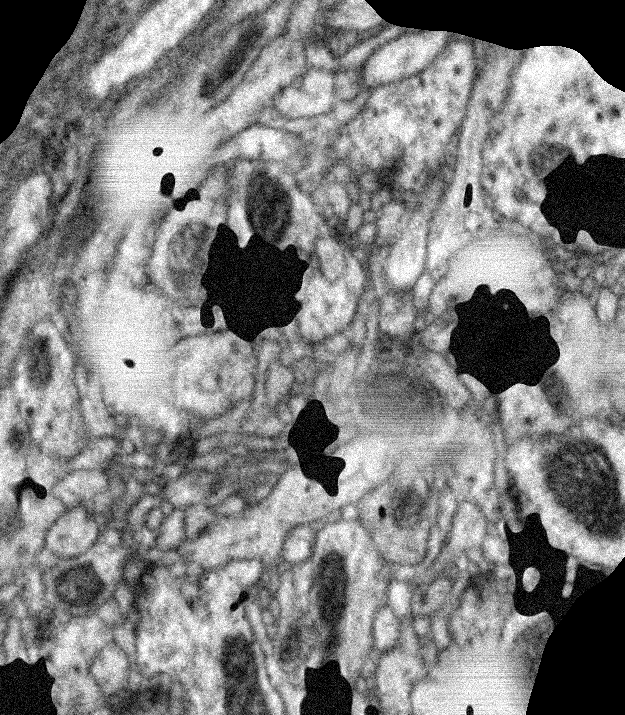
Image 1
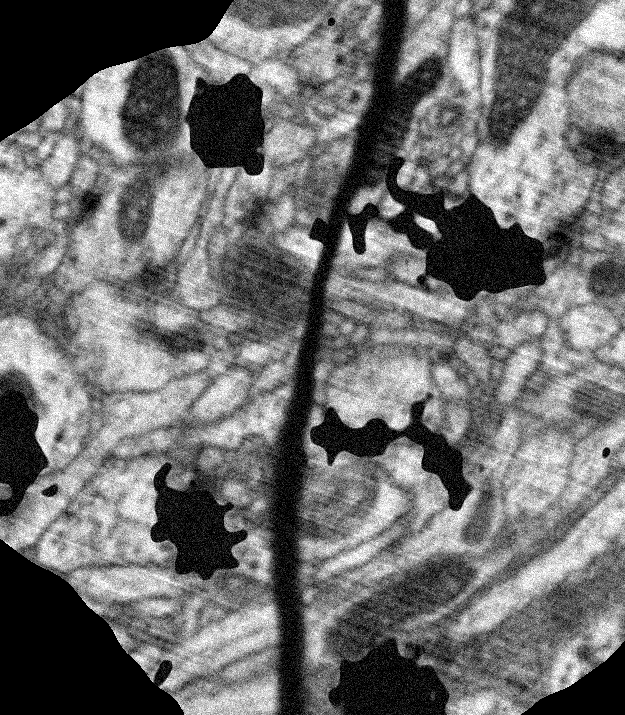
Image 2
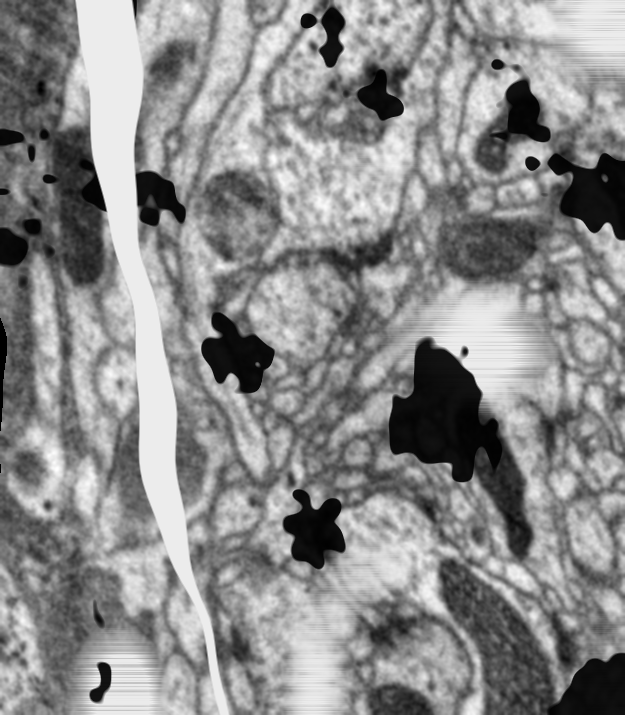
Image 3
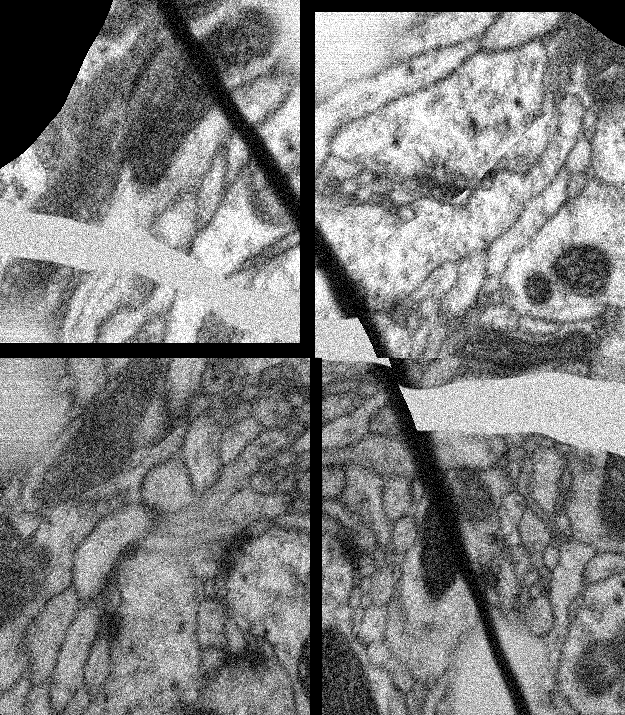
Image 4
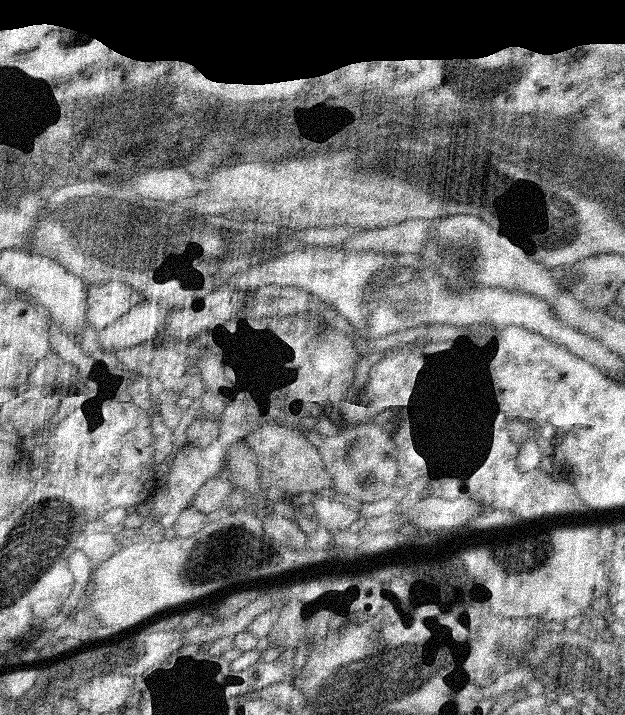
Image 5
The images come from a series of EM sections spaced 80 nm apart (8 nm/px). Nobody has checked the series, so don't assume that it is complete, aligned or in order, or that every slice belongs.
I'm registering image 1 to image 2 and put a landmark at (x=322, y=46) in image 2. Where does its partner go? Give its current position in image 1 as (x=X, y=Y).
(x=485, y=631)

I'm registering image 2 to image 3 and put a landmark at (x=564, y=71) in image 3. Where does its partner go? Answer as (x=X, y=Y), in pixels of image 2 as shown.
(x=75, y=322)

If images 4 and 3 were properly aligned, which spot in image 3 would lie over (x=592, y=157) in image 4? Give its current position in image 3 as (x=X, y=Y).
(x=477, y=20)

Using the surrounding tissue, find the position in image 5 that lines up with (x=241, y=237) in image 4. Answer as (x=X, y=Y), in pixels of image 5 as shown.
(x=335, y=279)

